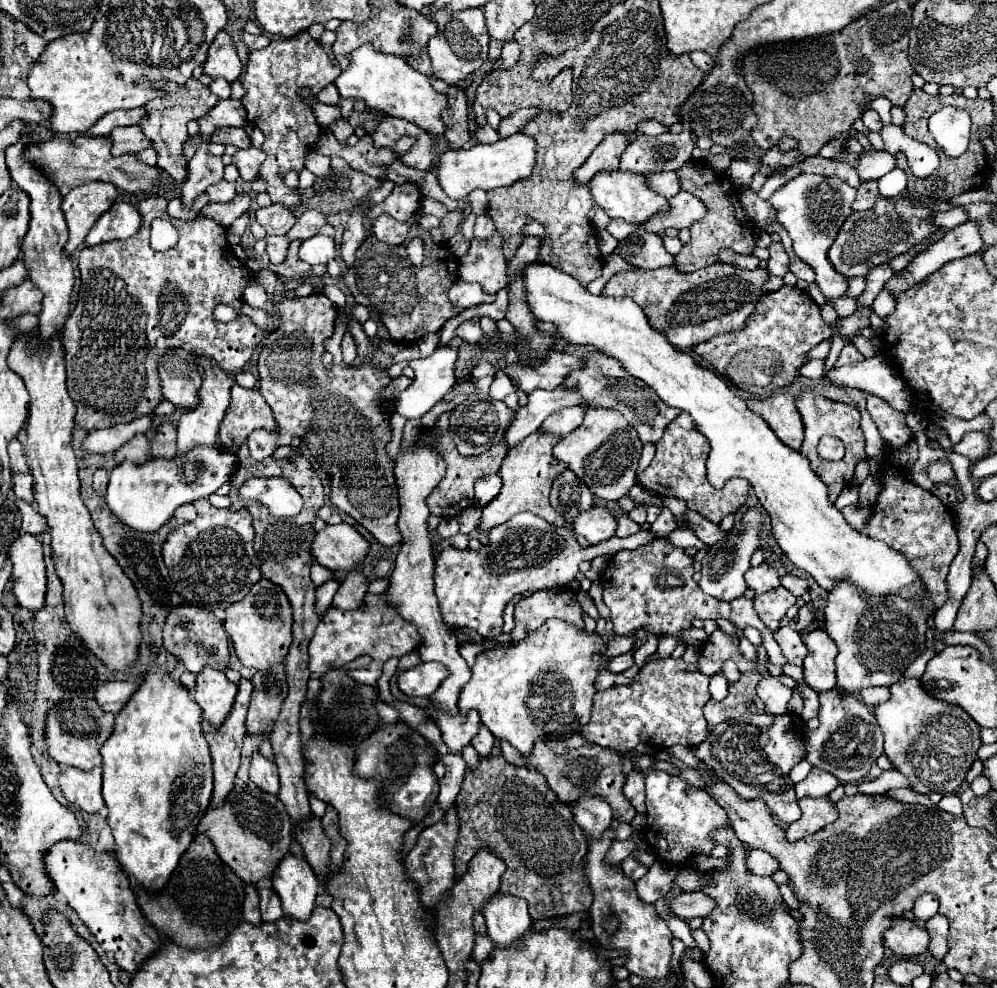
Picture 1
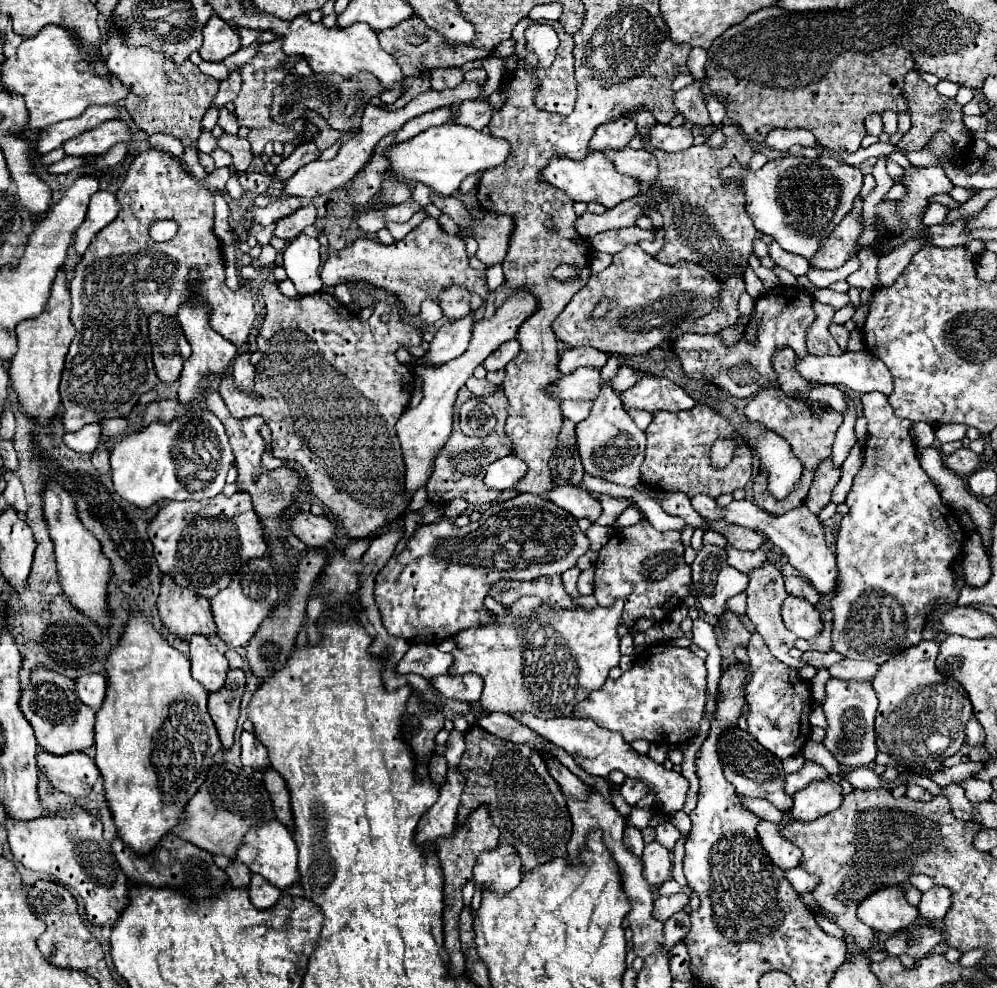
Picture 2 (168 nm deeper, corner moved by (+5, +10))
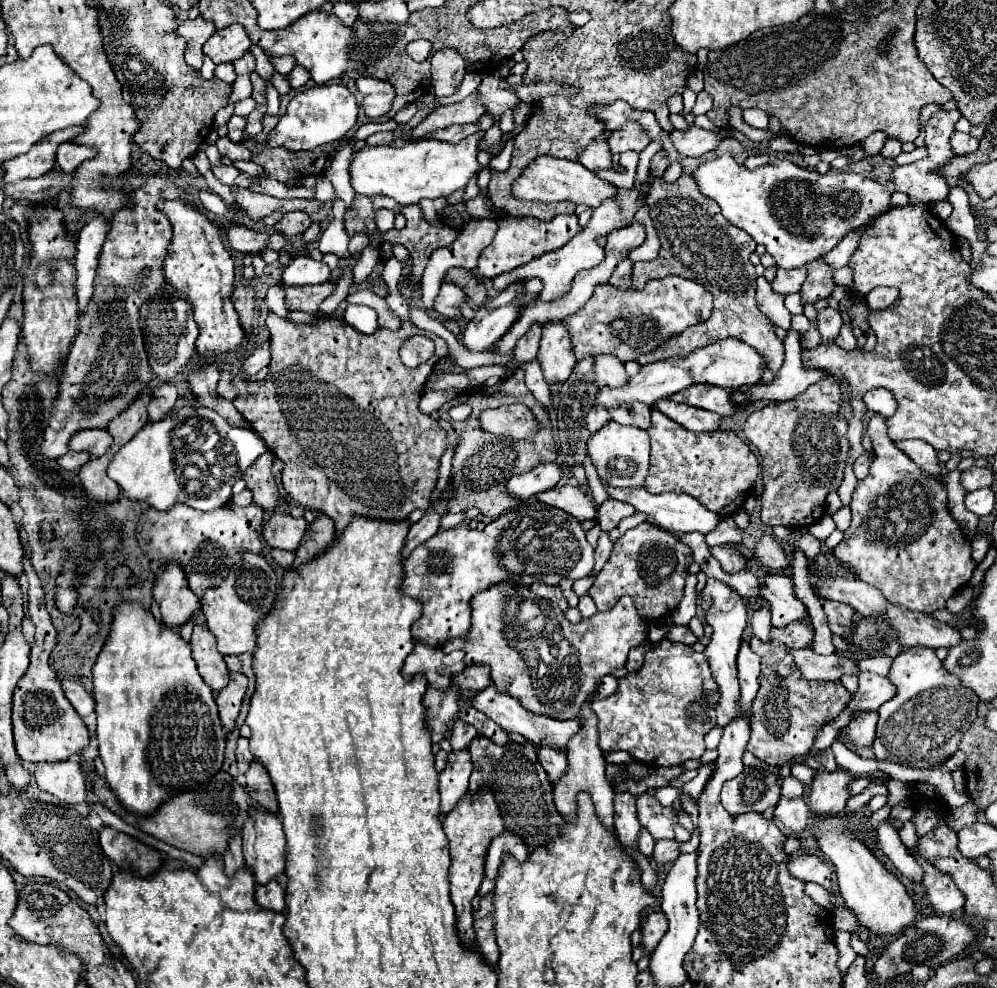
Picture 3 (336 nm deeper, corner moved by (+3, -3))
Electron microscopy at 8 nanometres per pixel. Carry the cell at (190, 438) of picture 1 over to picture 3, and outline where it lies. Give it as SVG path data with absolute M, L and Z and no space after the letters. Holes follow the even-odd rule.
M161 201L157 207L169 215L173 225L173 239L163 271L179 297L193 307L195 323L199 327L199 337L195 341L199 357L235 351L243 341L243 329L229 301L233 289L233 259L221 241L219 227L183 201Z

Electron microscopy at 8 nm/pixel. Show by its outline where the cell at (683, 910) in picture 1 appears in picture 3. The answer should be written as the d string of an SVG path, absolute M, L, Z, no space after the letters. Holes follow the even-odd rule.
M653 911L653 913L647 915L647 919L643 923L643 929L641 929L643 939L641 939L641 943L649 951L653 951L665 933L667 933L667 917L665 917L665 913L663 911L657 911L657 913Z

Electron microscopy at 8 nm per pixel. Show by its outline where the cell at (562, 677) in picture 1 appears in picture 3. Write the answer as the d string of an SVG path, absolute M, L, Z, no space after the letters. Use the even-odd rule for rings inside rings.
M493 585L485 593L473 597L473 621L467 641L449 641L443 651L465 651L465 665L487 665L491 669L491 683L499 693L507 693L519 699L521 707L545 715L557 721L577 719L581 705L597 693L599 679L611 675L615 669L623 667L631 647L637 647L645 641L645 621L639 617L631 597L623 595L617 605L605 613L595 613L593 617L581 619L577 625L569 623L561 609L539 597L523 597L517 593L529 593L529 587L515 585Z

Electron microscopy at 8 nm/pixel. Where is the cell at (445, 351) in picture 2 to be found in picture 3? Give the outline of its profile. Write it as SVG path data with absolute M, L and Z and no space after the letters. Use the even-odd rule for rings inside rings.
M511 283L505 291L501 291L495 299L485 301L485 305L475 313L475 317L467 323L461 343L467 351L485 351L489 349L519 317L519 295L523 295L523 287Z

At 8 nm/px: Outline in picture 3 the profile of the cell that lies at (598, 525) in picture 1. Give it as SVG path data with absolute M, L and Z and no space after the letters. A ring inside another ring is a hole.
M559 485L553 487L549 491L543 491L537 495L537 499L541 503L547 503L551 507L563 509L565 513L573 515L579 523L581 521L595 521L597 509L593 505L593 501L589 499L589 495L585 493L585 489L577 487L577 485Z

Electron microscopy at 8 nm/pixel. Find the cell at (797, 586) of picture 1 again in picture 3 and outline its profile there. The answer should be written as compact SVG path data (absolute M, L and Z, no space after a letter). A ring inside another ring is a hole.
M825 601L823 611L827 615L827 623L829 623L829 629L833 631L833 635L847 637L851 633L851 623L853 623L855 611L849 605L835 603L835 601Z

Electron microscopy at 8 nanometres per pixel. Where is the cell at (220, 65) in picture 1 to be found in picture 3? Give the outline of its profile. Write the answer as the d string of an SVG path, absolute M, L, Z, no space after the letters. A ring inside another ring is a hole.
M229 25L225 29L215 31L207 43L203 45L203 53L215 63L233 63L249 51L249 37L241 25Z

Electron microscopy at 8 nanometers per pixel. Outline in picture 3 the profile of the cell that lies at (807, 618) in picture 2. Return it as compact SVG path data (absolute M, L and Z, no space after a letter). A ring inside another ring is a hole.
M769 575L763 583L765 597L769 597L771 613L773 613L773 627L783 629L793 621L801 621L807 615L807 607L803 601L795 597L793 579L787 575Z

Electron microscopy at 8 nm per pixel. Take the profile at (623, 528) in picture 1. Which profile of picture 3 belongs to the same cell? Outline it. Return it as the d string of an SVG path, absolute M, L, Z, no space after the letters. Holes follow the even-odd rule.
M607 499L601 507L599 507L599 527L601 531L609 533L611 529L615 529L619 525L621 519L629 517L635 513L635 507L629 505L629 503L621 503L621 501L615 501L615 499Z

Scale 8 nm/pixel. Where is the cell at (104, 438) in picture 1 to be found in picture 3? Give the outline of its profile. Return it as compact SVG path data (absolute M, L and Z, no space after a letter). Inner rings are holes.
M69 451L67 455L59 457L57 463L67 471L79 471L89 459L91 459L91 455L87 451Z

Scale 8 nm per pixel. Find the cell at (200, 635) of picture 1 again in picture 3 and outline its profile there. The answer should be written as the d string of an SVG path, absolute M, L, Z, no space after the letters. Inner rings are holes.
M163 565L161 575L155 581L153 597L159 603L161 619L165 625L177 629L201 611L199 597L185 585L185 573L179 565Z

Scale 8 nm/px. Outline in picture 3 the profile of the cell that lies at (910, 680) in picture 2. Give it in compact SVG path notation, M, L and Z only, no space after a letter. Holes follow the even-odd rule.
M909 649L901 653L891 665L889 681L897 693L879 707L873 741L875 757L915 769L941 767L959 749L963 733L971 727L971 719L977 717L979 697L963 687L957 677L945 673L933 649Z

